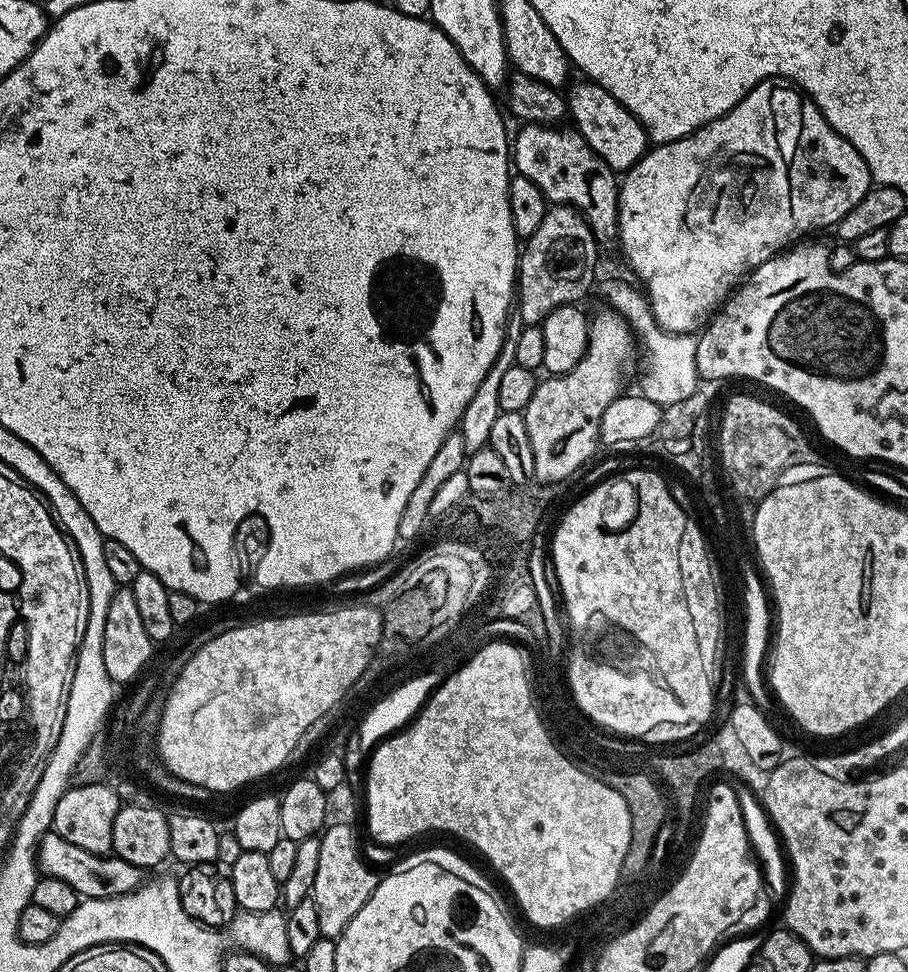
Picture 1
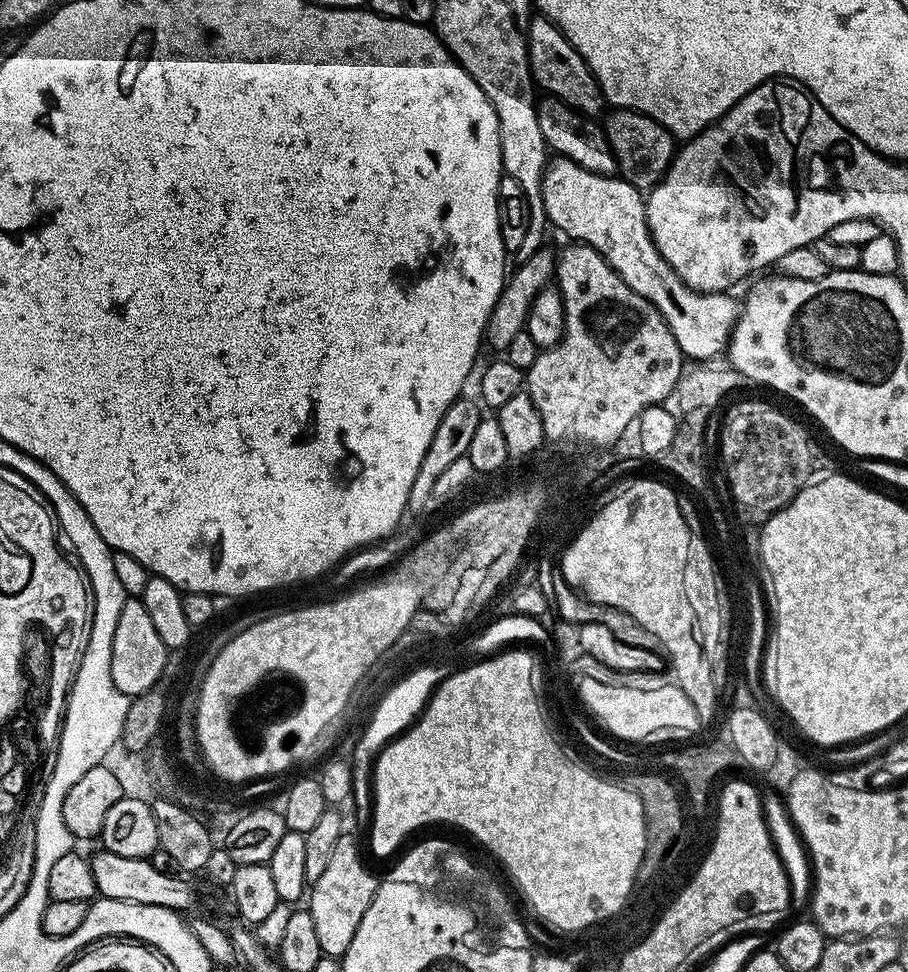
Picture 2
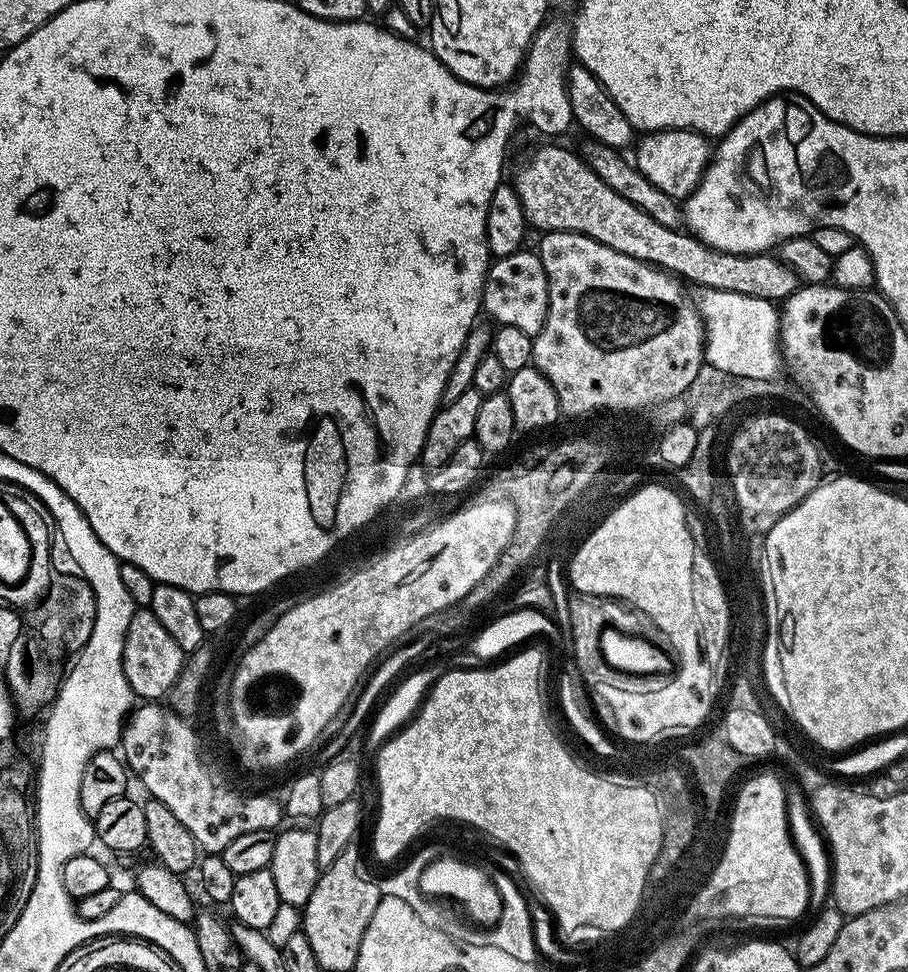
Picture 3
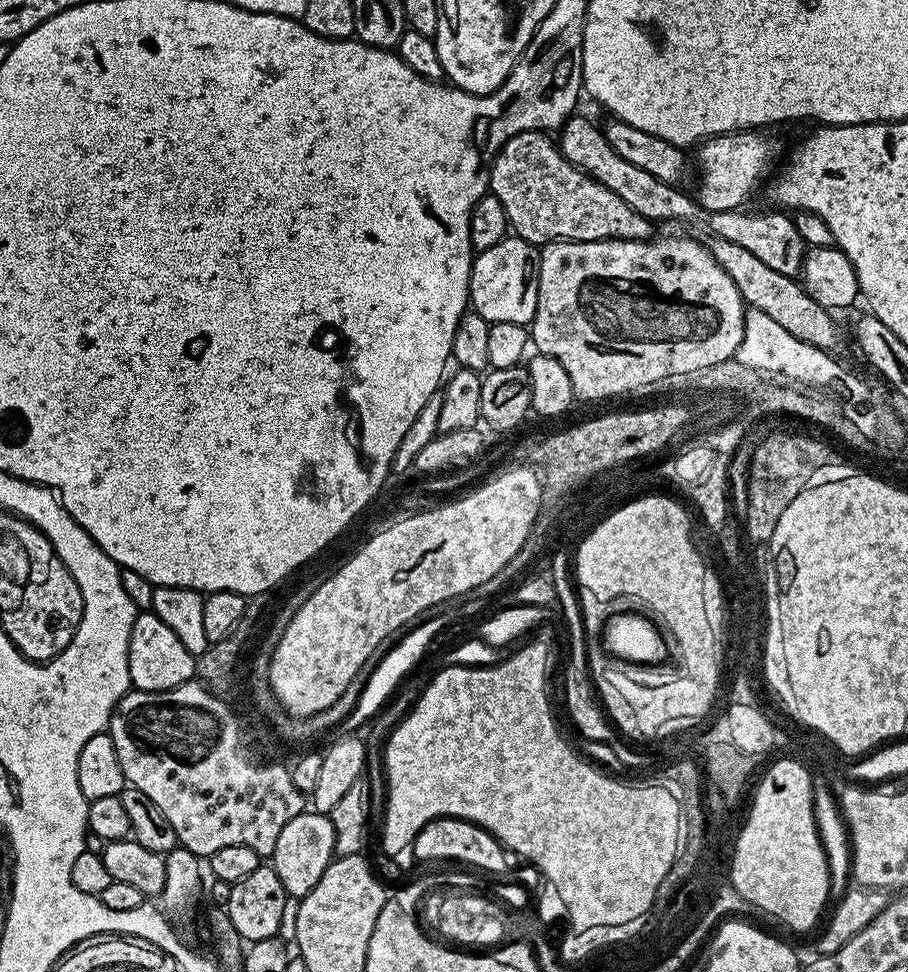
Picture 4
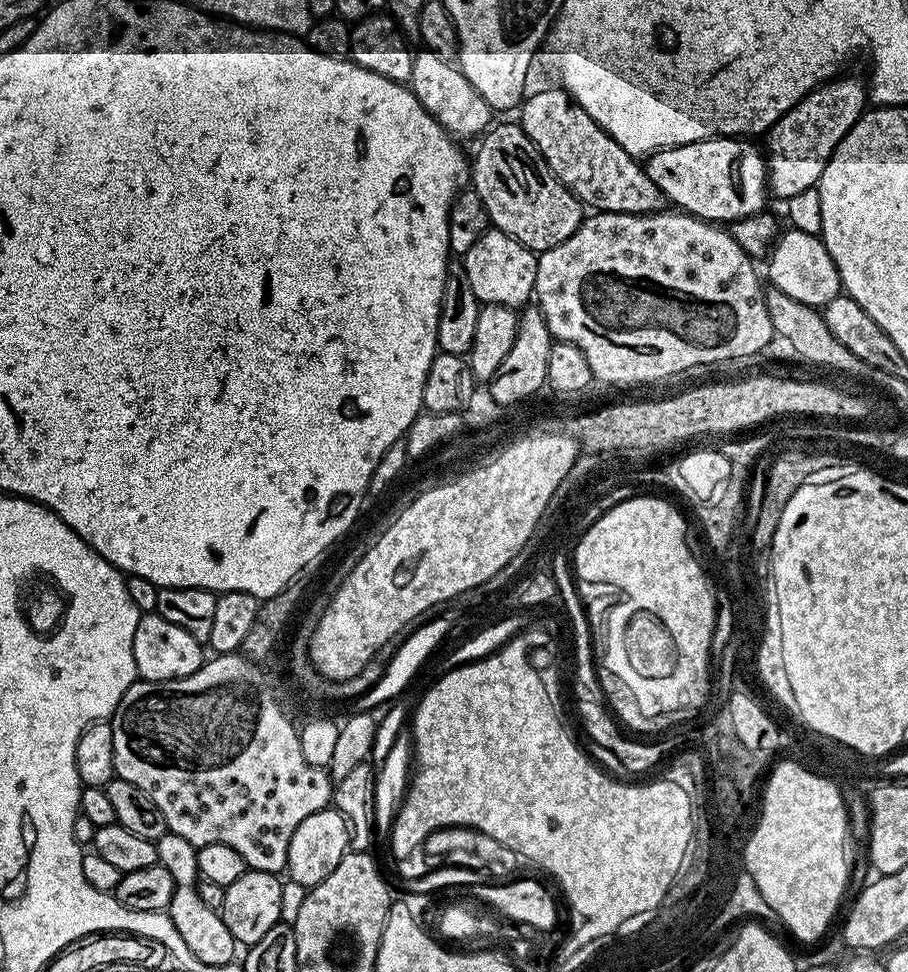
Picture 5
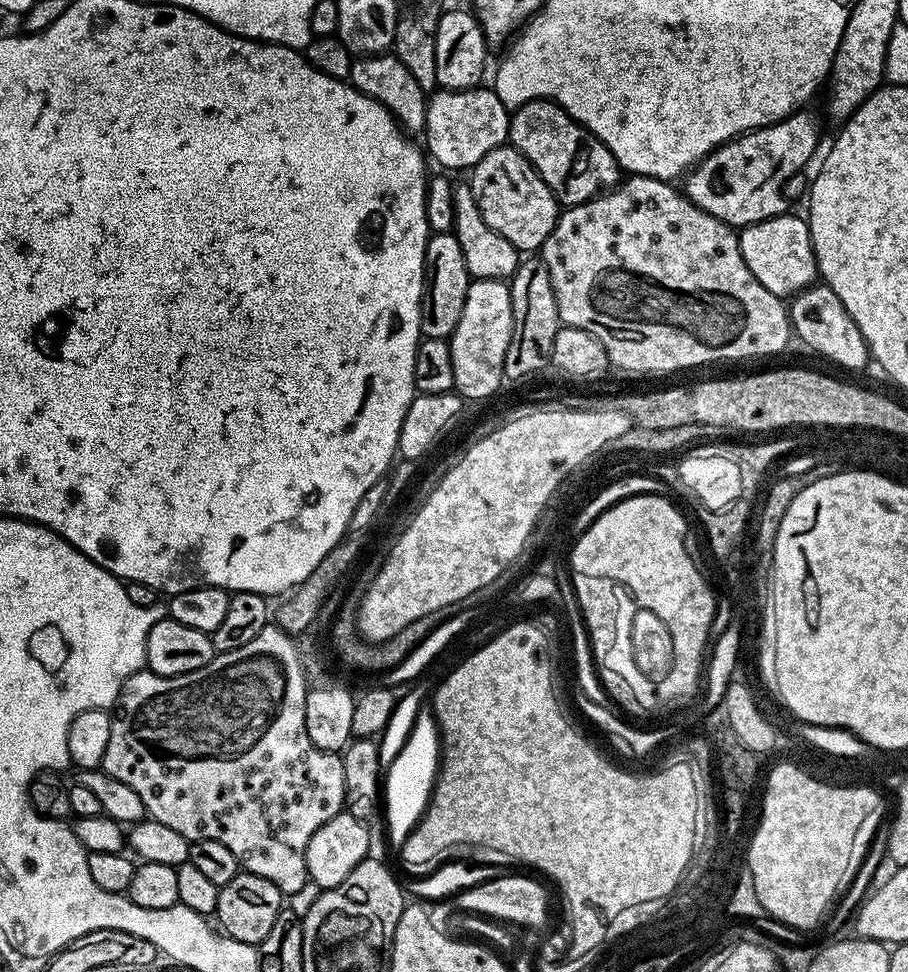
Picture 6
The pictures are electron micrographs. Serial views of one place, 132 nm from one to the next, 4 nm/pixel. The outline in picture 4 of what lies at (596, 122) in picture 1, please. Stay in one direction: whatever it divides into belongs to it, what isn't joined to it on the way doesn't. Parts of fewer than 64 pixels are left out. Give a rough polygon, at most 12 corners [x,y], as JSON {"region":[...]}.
{"region":[[760,130],[695,149],[700,205],[736,210],[776,156]]}

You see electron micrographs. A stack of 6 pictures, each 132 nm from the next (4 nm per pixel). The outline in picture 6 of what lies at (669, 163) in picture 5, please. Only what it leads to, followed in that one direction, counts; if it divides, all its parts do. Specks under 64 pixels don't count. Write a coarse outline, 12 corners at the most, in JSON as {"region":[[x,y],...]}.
{"region":[[809,110],[735,136],[687,173],[737,230],[785,211],[820,124]]}

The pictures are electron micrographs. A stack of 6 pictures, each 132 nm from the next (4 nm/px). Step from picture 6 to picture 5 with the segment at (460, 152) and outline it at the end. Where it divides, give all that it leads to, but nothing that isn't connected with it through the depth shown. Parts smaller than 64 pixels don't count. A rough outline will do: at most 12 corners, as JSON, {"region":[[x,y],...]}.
{"region":[[427,50],[408,84],[457,141],[493,123],[486,98],[455,63]]}

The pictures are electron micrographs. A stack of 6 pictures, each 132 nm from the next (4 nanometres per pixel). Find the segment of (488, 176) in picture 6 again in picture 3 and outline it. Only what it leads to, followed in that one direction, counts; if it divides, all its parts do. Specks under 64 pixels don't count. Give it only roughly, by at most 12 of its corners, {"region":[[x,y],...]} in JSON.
{"region":[[544,143],[514,187],[537,233],[577,232],[697,289],[783,302],[779,255],[656,222]]}

